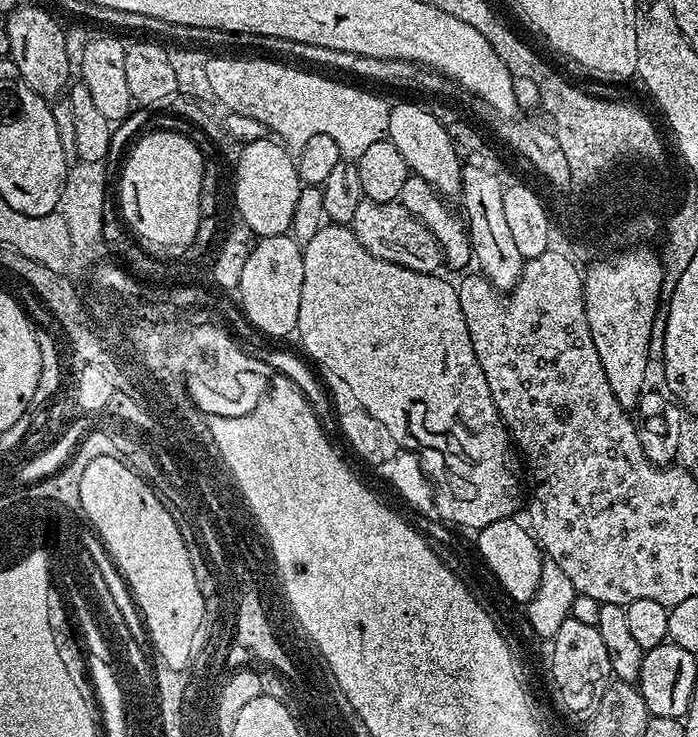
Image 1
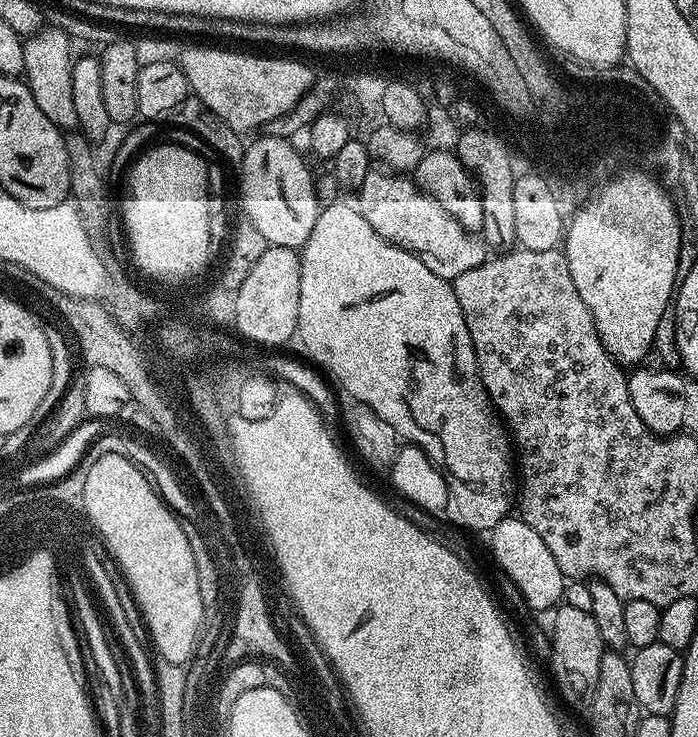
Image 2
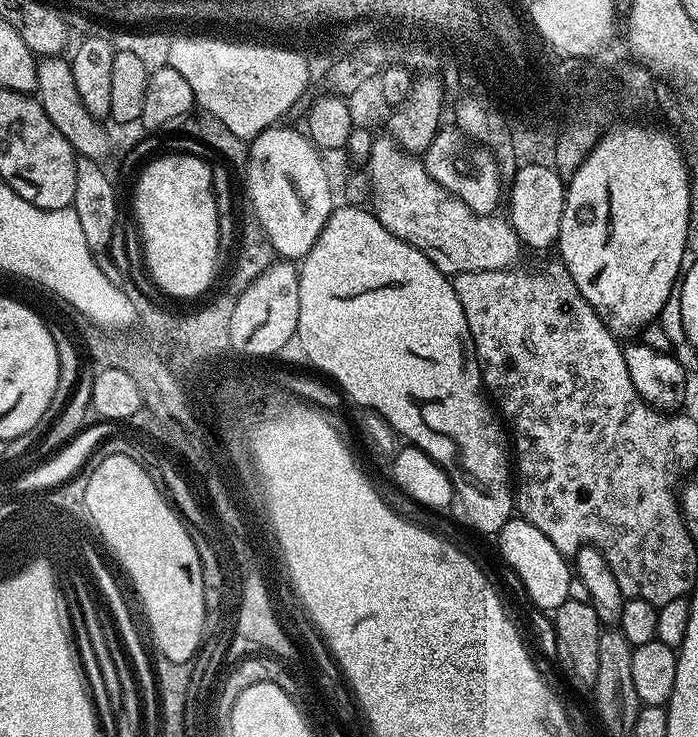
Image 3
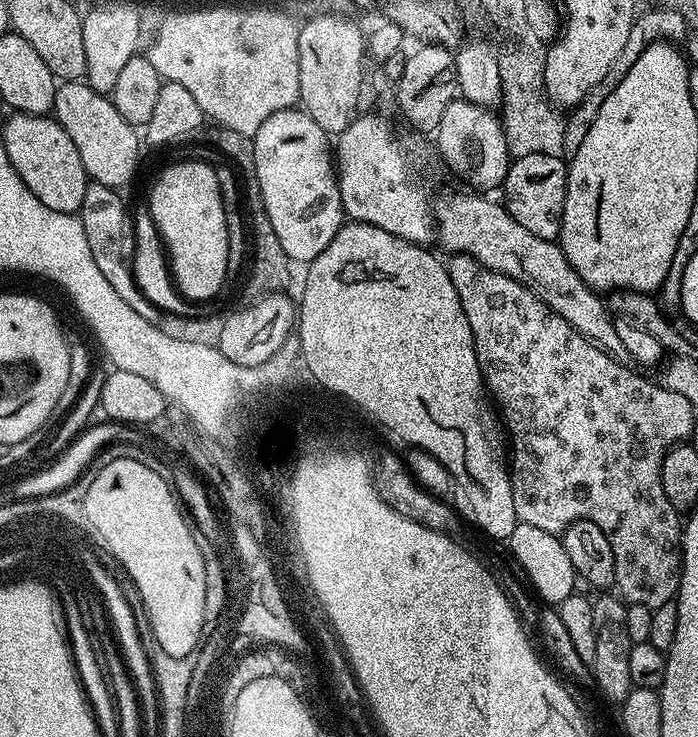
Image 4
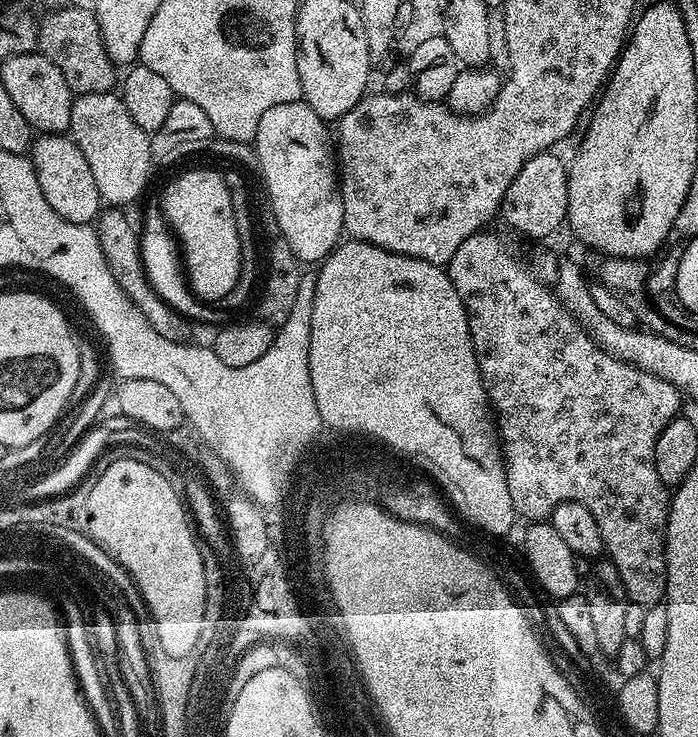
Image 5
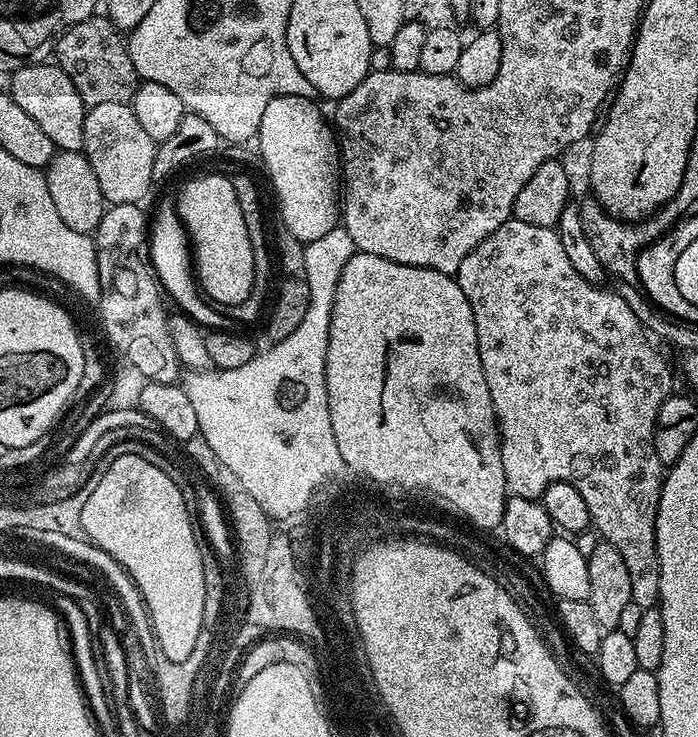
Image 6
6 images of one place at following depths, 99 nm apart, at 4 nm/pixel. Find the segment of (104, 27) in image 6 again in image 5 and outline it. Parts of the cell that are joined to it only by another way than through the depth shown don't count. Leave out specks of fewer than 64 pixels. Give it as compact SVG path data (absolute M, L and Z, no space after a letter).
M91 7L51 9L38 24L38 48L46 59L62 70L62 78L66 78L73 93L110 92L117 87L118 68L106 54L96 14Z

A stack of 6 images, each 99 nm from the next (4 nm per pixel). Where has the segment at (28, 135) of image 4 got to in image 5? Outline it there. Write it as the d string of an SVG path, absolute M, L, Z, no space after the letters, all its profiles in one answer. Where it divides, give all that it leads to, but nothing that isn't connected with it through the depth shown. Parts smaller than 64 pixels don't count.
M37 135L32 141L30 159L38 178L38 186L42 186L46 202L50 202L50 210L66 218L66 222L75 224L92 224L99 217L102 201L98 194L98 186L94 183L94 174L90 174L86 157L82 154L82 150L78 150L71 135Z

